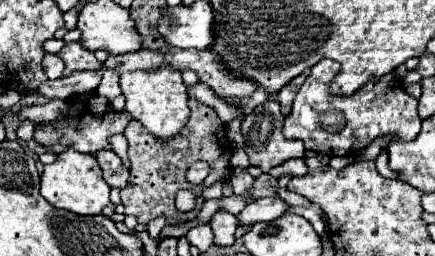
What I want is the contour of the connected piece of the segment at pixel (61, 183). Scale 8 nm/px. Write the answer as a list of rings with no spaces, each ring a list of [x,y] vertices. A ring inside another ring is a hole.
[[[66,149],[56,157],[54,163],[44,165],[40,177],[40,193],[58,209],[66,209],[78,215],[100,215],[102,209],[110,203],[110,187],[102,179],[102,169],[94,155],[78,153],[74,149]]]

